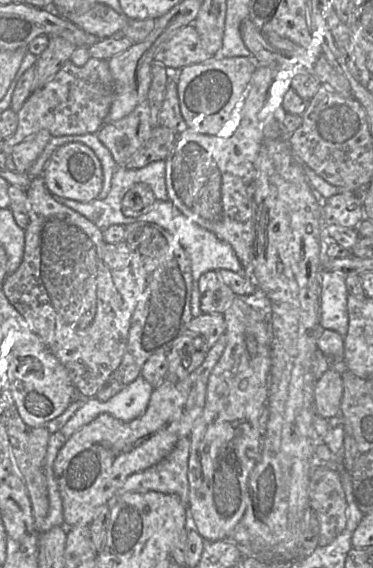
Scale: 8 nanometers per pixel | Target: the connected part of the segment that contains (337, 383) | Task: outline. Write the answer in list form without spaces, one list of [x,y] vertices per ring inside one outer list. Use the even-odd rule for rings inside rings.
[[[329,369],[317,381],[314,403],[317,415],[325,419],[338,417],[343,397],[343,380],[340,372]]]

